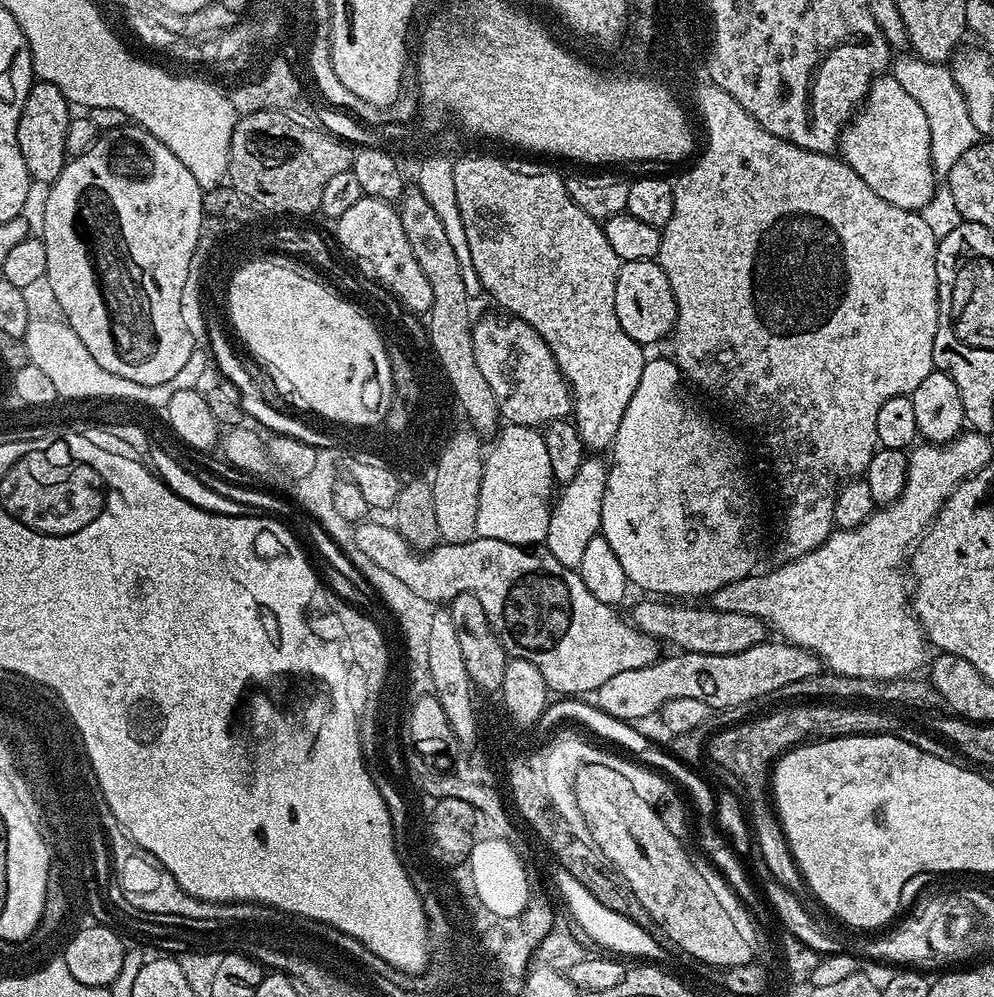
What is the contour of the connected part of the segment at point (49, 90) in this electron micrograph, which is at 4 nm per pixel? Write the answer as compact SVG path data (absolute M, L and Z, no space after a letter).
M37 79L33 83L30 94L20 111L18 118L18 150L22 150L22 162L26 162L26 170L33 181L43 186L51 185L53 180L62 174L69 159L66 150L66 130L70 119L68 99L50 82Z

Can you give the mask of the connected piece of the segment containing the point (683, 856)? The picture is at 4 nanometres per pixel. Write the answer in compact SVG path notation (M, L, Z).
M608 766L585 768L580 772L577 791L580 807L584 809L604 852L627 873L628 880L635 885L640 899L648 905L648 912L652 912L647 919L668 935L669 945L677 944L686 955L708 964L709 969L742 966L754 960L758 928L749 910L740 903L739 897L704 856L696 854L692 857L684 849L685 841L675 839L672 832L668 832L668 828L662 823L662 815L656 808L642 802L633 788L628 788L628 784L624 784L624 780L620 780L620 776L616 776L616 772L612 772Z

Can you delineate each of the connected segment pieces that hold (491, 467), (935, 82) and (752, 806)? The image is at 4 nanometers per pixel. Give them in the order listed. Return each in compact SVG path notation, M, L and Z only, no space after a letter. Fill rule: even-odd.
M505 423L496 438L492 449L486 452L476 534L482 538L498 538L498 542L543 545L554 503L552 467L544 437L537 429Z
M915 54L908 56L897 55L890 64L890 74L922 106L926 118L930 122L930 150L932 151L932 166L937 173L947 174L950 166L970 150L978 142L978 133L970 118L970 110L967 109L966 98L962 90L952 77L951 67L947 63L928 64Z
M796 702L791 706L793 708L780 708L777 712L770 713L769 716L758 717L757 720L749 720L748 718L743 722L721 727L719 729L721 732L717 736L715 733L707 741L706 756L708 760L712 759L713 766L720 771L720 776L724 779L723 787L729 792L736 793L737 797L742 801L743 811L750 821L750 832L754 837L755 851L760 851L760 856L764 859L765 866L768 867L770 874L768 876L785 887L790 894L804 898L809 895L808 885L805 884L804 877L800 874L800 868L796 865L794 857L792 857L792 847L788 845L788 840L784 837L784 830L780 827L780 817L776 815L773 805L770 803L770 777L776 761L784 753L809 742L837 740L840 736L892 734L897 731L897 728L894 717L887 716L884 712L871 712L870 709L872 708L868 706L841 706L836 702Z

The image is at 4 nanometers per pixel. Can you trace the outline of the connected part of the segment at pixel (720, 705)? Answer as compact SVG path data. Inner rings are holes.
M776 638L738 654L694 654L680 650L672 655L676 656L661 655L650 666L642 666L642 670L614 674L614 678L596 688L594 702L615 720L640 722L636 720L655 717L668 700L696 698L712 710L747 706L759 696L771 697L782 686L822 671L822 662L813 652Z

